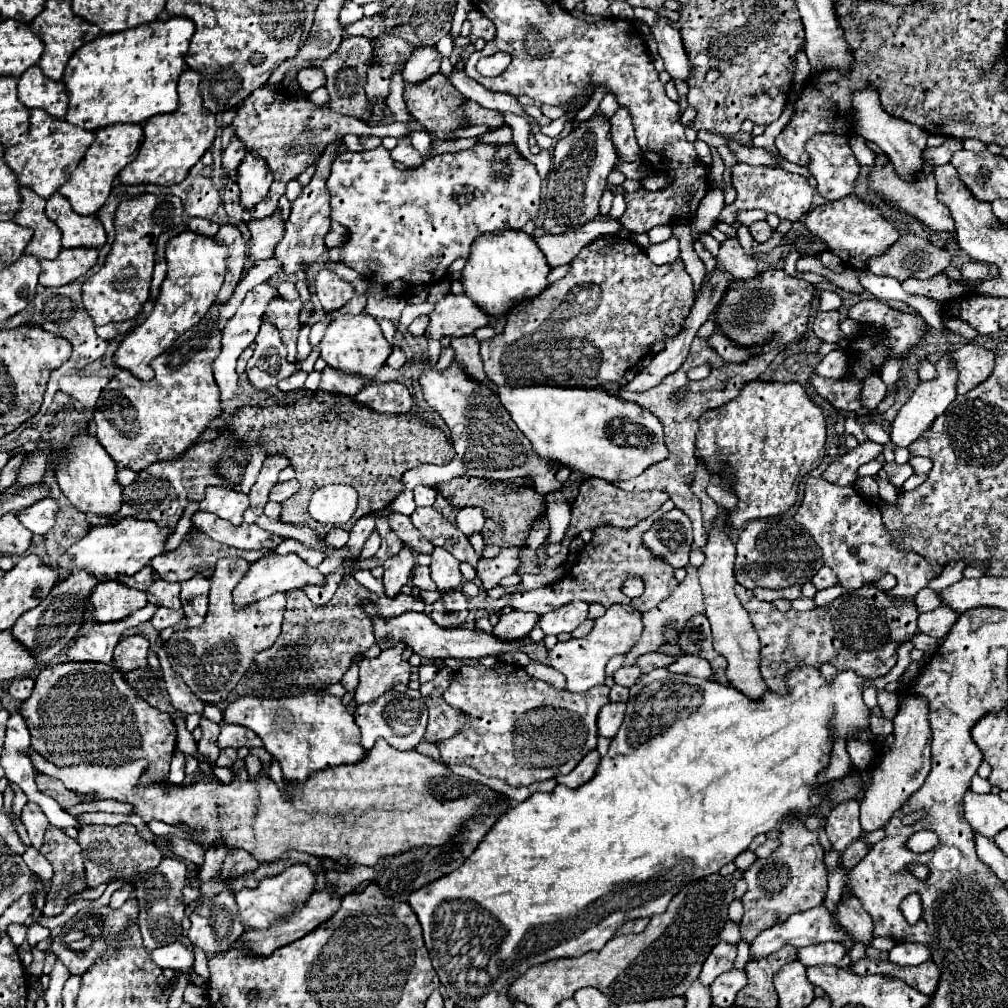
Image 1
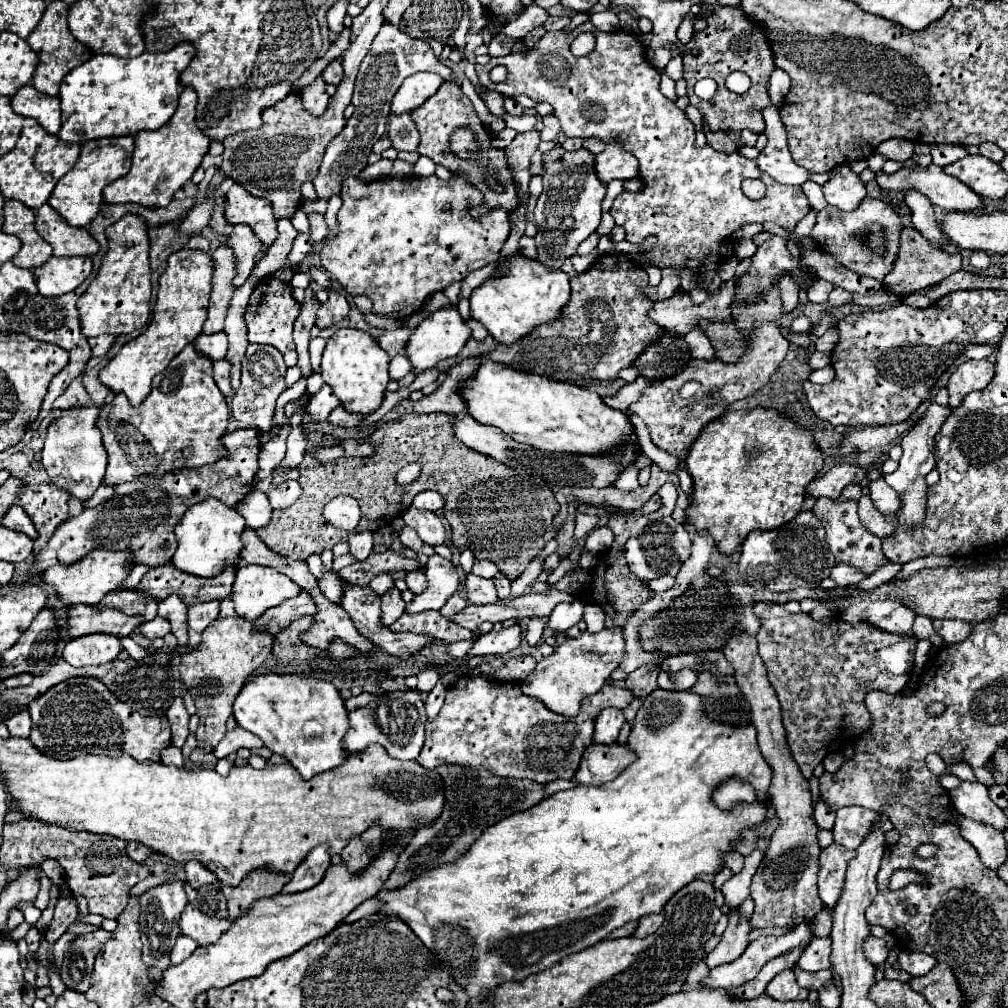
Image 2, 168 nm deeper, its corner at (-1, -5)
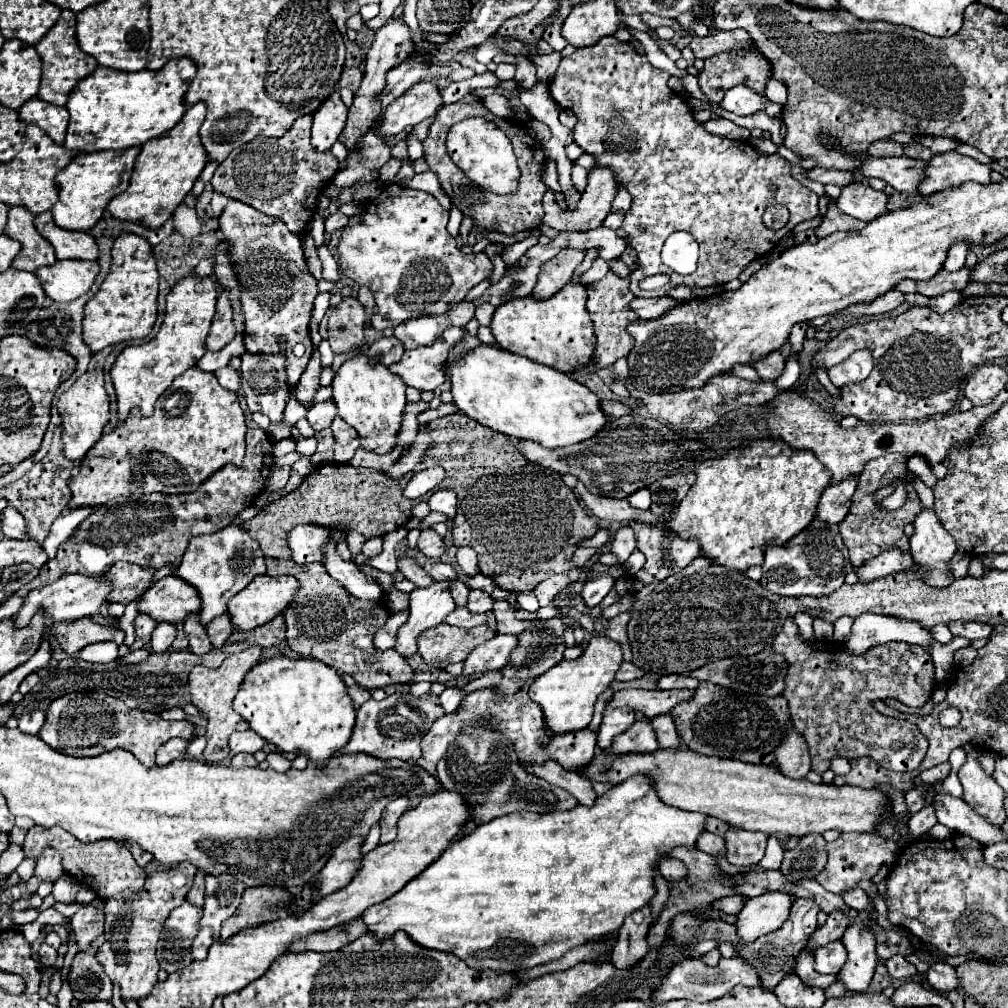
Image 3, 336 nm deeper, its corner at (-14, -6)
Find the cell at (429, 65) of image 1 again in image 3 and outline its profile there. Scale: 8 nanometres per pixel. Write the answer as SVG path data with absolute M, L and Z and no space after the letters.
M418 82L410 90L406 90L406 94L402 94L392 106L388 106L378 132L384 138L390 134L398 134L430 118L440 106L440 86L436 86L434 82Z

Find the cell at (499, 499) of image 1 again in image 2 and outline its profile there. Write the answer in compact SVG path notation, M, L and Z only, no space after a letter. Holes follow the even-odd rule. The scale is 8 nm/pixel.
M407 413L363 435L377 451L373 457L337 459L321 465L307 453L299 463L301 477L297 481L303 489L301 497L295 505L273 511L269 525L255 529L255 533L271 551L289 559L305 559L311 553L321 553L339 541L347 541L347 531L339 531L323 517L323 507L331 499L339 495L355 497L361 507L357 529L375 533L389 527L395 517L401 517L419 491L431 489L445 497L443 517L451 525L451 543L459 551L471 549L475 559L493 561L509 581L515 581L543 551L545 543L557 537L559 529L553 525L553 519L559 513L559 503L541 477L515 471L463 445L453 433L453 423L453 415ZM409 463L423 465L421 477L405 487L395 485L397 471Z

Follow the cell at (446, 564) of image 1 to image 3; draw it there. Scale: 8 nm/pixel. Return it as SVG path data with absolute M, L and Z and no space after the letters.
M440 580L428 588L416 588L410 592L410 616L398 630L398 640L394 650L402 656L412 656L416 648L416 636L426 628L432 628L456 608L450 586L454 580Z

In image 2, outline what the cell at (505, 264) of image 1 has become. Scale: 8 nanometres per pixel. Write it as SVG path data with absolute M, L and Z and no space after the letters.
M515 257L515 261L511 261L511 273L507 277L501 277L499 281L487 279L473 291L469 301L471 317L483 323L497 343L513 345L539 325L559 319L563 315L563 307L569 303L569 297L569 277L563 271L551 273L551 269L543 269L539 261Z

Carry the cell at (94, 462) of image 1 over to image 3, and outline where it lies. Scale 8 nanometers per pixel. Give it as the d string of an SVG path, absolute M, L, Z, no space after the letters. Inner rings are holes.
M106 346L104 350L96 352L90 360L90 366L86 370L86 374L82 374L58 400L58 412L62 416L62 446L64 446L64 456L74 462L80 464L84 454L90 450L90 446L94 446L94 442L102 436L102 430L106 426L106 422L110 420L110 410L108 410L108 394L104 390L104 376L102 376L102 368L106 362L106 356L112 352L112 346ZM92 374L100 374L100 378L92 378Z

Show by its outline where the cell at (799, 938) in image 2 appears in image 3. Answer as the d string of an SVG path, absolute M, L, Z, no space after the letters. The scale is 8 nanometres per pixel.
M740 956L720 958L716 968L710 968L702 960L696 960L696 958L694 960L684 960L680 964L676 964L670 970L670 974L666 976L666 980L662 982L662 986L652 992L652 1002L660 1004L660 1002L668 1002L668 1000L678 1000L678 998L696 1000L696 1002L708 1002L708 1000L722 998L736 984L760 986L760 976L756 974L756 966L748 966L748 962L744 962Z

